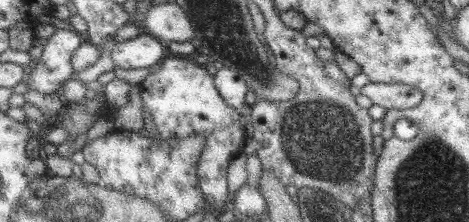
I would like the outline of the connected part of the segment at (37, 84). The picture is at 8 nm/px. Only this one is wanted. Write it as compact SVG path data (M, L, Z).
M56 29L54 33L42 41L42 52L31 71L23 76L21 82L28 90L36 90L42 94L56 94L60 86L71 78L72 63L70 56L84 40L84 36L72 30Z

